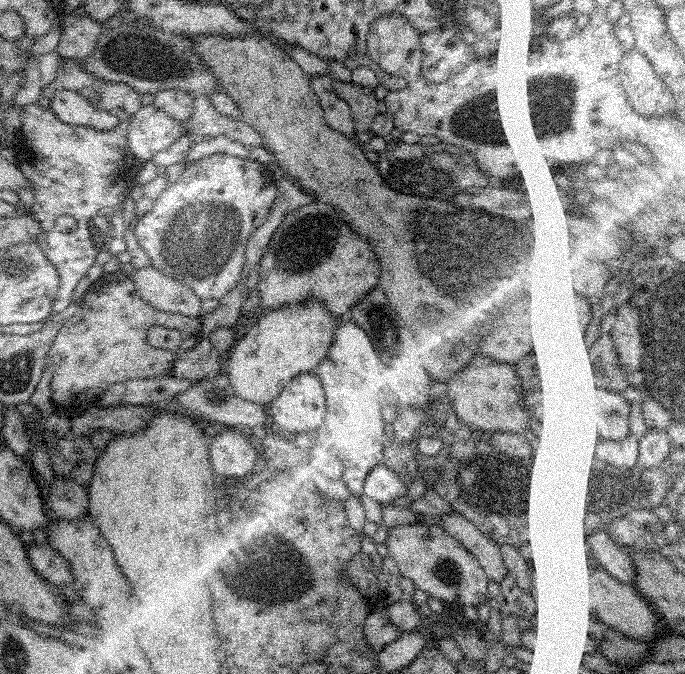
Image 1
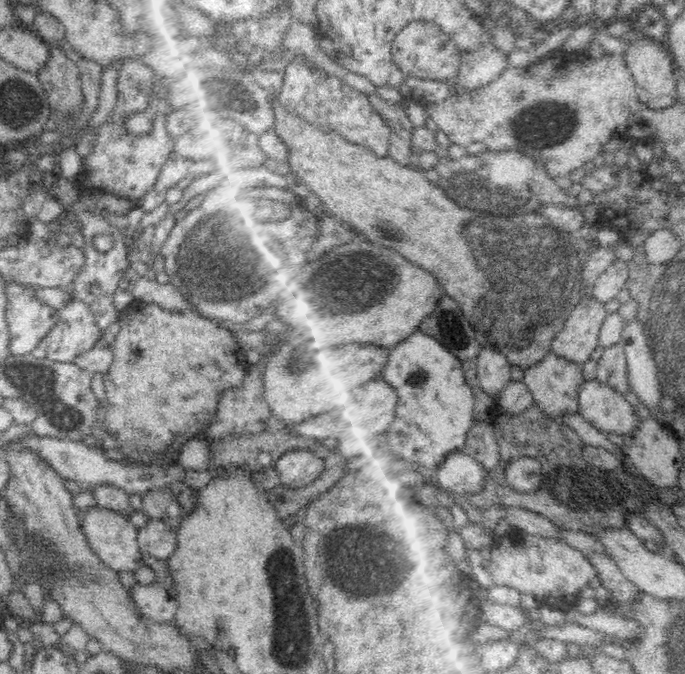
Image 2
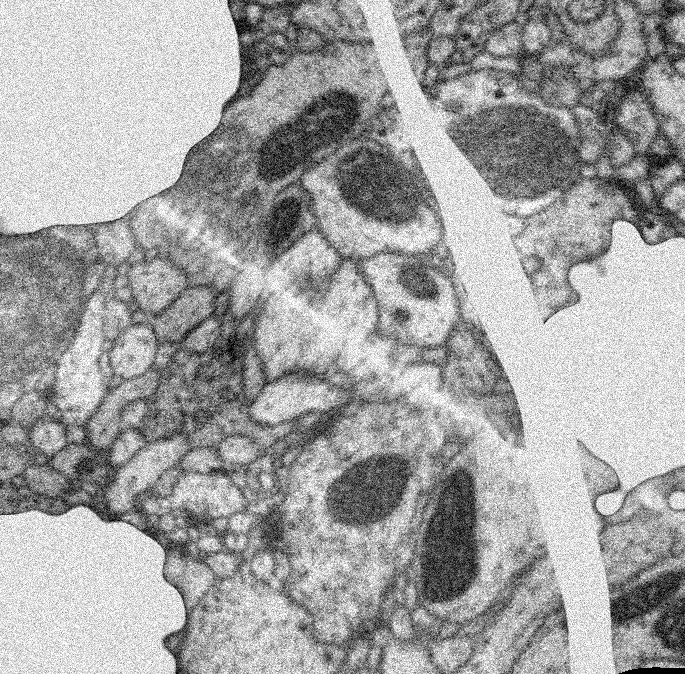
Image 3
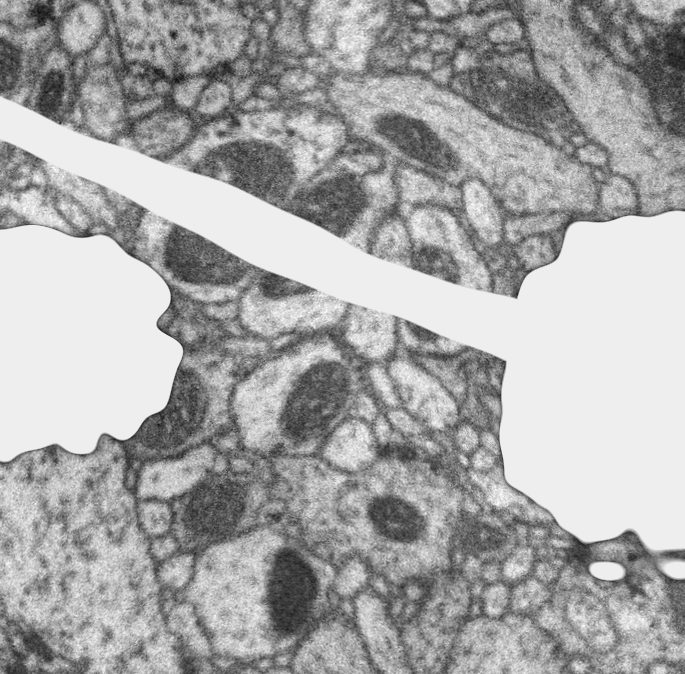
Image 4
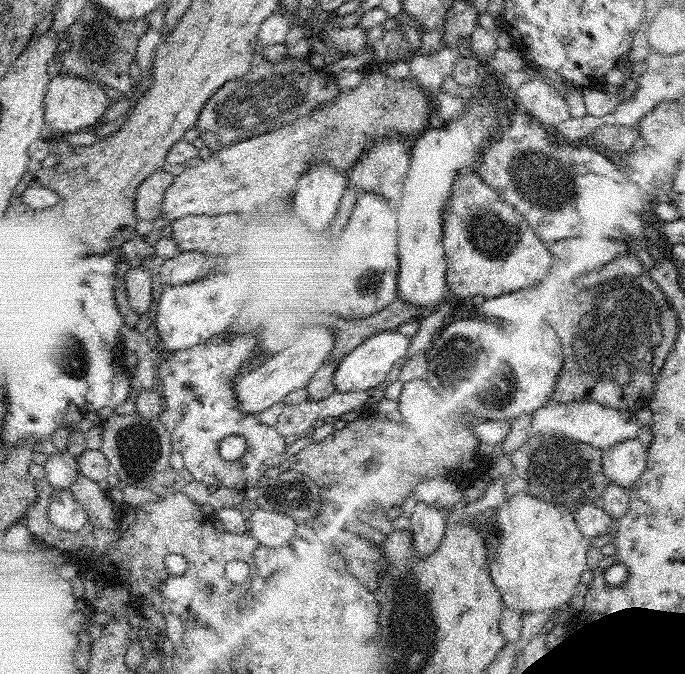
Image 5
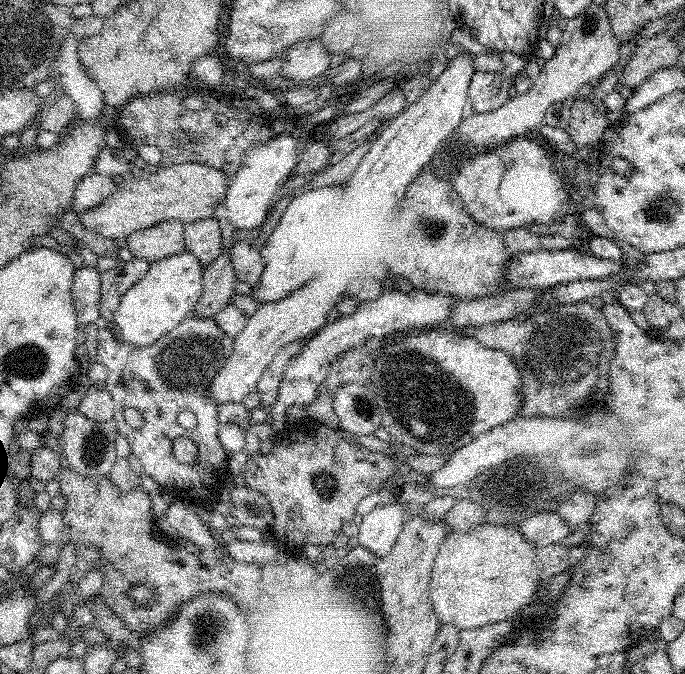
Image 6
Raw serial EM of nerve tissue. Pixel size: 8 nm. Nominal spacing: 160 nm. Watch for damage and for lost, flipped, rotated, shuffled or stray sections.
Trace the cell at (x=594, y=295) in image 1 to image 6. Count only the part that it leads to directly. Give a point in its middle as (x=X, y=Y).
(x=94, y=187)

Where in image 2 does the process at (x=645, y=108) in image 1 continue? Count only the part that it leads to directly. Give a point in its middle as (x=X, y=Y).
(x=648, y=63)

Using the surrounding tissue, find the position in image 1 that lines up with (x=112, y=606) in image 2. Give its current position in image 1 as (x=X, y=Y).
(x=31, y=584)

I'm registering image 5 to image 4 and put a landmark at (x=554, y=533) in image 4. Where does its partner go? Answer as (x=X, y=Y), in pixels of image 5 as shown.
(x=228, y=496)

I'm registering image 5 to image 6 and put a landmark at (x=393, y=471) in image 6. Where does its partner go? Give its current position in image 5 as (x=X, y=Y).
(x=449, y=440)

